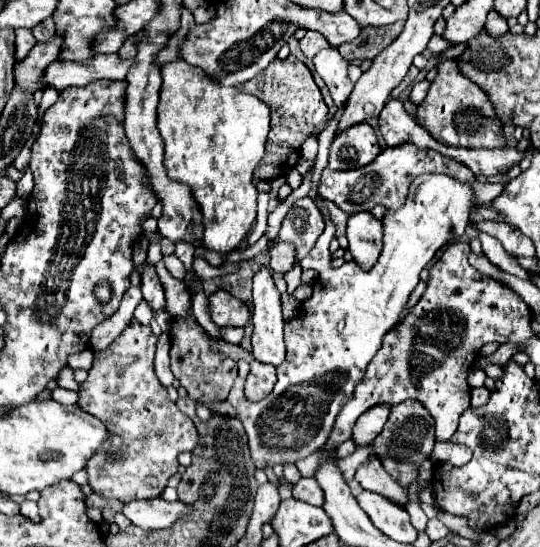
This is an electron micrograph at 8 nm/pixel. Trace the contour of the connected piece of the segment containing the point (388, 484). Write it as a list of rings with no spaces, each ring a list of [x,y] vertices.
[[[369,456],[365,460],[365,464],[359,466],[357,474],[355,474],[355,480],[365,488],[365,490],[371,490],[371,492],[377,492],[385,498],[389,498],[391,502],[397,502],[397,504],[407,504],[407,488],[399,486],[395,478],[391,478],[385,468],[381,466],[379,458],[377,456]]]

